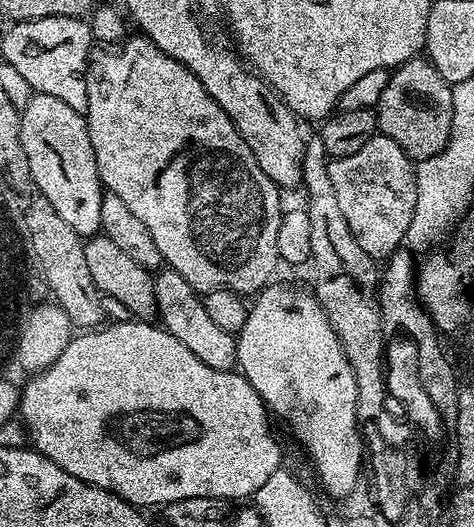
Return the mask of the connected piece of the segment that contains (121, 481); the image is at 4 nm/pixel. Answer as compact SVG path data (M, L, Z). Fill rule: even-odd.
M129 320L126 322L112 322L101 325L99 328L80 332L68 343L66 352L50 364L50 368L42 370L40 374L29 377L20 390L19 417L27 429L27 437L31 445L42 456L54 460L58 468L70 472L70 476L78 476L78 480L88 482L103 490L109 490L111 494L117 494L120 498L132 503L137 508L159 507L172 501L184 500L186 497L216 497L225 500L232 498L251 499L258 492L262 484L274 472L281 469L280 446L272 435L273 419L268 413L268 407L264 405L258 392L244 379L244 375L230 370L210 368L186 348L170 332L159 324L153 324L148 320Z

